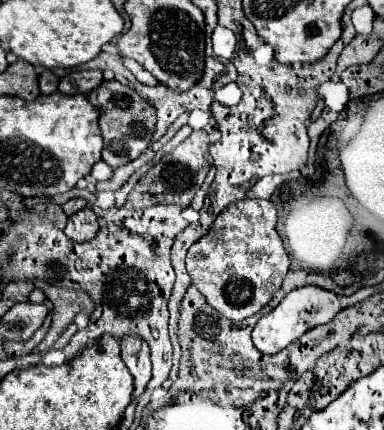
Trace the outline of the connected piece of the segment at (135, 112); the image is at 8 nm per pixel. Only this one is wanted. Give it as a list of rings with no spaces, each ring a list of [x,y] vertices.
[[[103,81],[89,93],[89,101],[99,109],[99,127],[103,135],[103,161],[113,169],[137,159],[151,143],[155,131],[155,109],[137,95],[135,89],[117,81]]]

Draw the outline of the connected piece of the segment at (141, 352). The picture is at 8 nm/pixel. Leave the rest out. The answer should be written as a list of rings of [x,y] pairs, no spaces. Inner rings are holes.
[[[125,335],[121,337],[121,357],[129,369],[129,373],[135,379],[135,397],[139,397],[145,391],[145,385],[151,377],[151,359],[149,359],[149,347],[145,341],[137,335]]]

